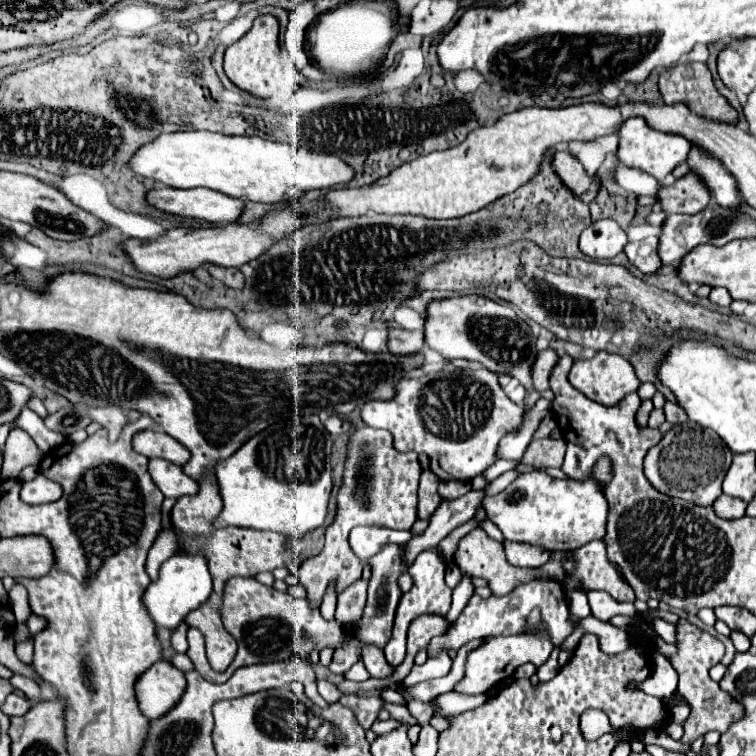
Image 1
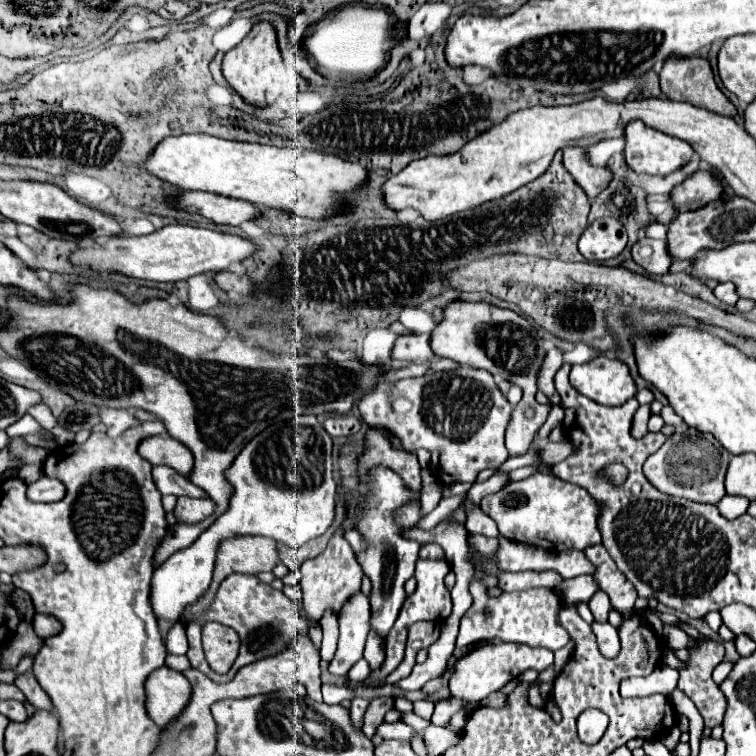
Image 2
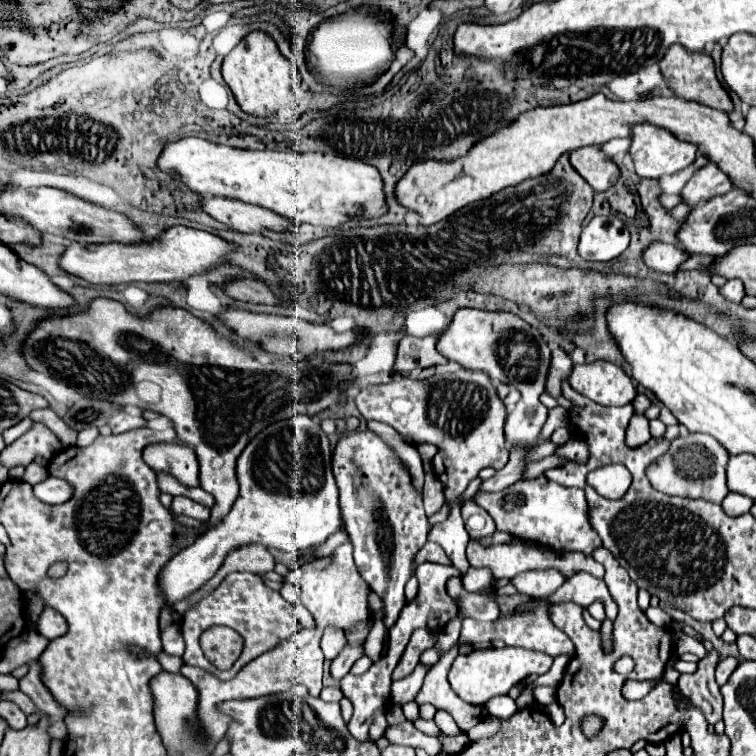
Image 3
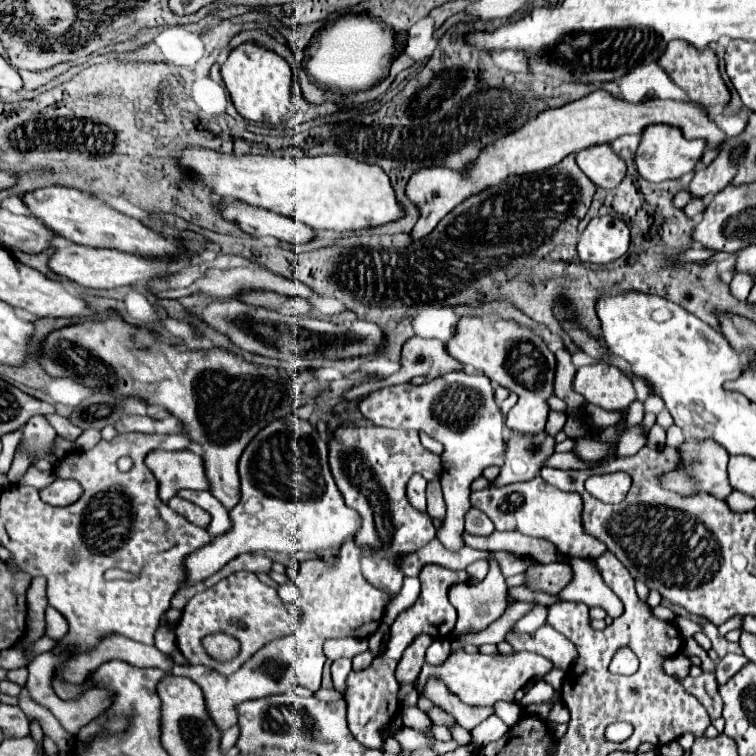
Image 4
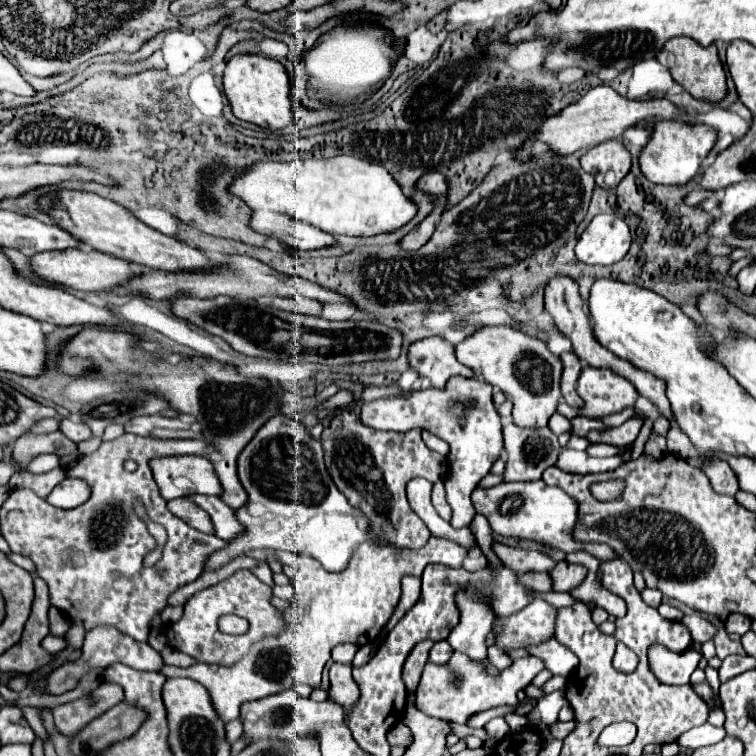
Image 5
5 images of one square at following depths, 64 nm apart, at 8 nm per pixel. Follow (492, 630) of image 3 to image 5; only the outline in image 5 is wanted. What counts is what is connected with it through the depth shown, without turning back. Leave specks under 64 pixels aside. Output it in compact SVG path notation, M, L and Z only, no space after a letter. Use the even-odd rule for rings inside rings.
M550 638L548 642L528 648L532 656L540 658L544 662L544 666L552 672L552 674L560 674L560 676L570 676L576 668L578 668L578 660L576 656L562 646L560 642L556 642L554 638Z

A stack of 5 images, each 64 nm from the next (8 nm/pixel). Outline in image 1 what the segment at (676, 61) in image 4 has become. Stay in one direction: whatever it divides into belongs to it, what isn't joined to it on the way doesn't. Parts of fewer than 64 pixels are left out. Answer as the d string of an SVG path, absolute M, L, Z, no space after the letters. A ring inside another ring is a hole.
M686 62L686 64L678 64L678 66L670 68L668 76L660 78L660 94L662 94L666 104L684 102L684 104L688 104L688 108L692 108L692 112L696 112L700 116L714 118L714 120L720 120L720 122L728 122L728 124L736 124L738 112L716 90L716 86L712 82L712 74L710 74L710 70L704 62Z

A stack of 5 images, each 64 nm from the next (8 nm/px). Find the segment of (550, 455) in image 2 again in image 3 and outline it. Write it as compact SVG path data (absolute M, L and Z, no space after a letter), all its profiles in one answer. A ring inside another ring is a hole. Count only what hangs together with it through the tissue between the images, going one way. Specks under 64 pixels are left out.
M574 436L564 446L560 446L556 454L566 456L566 458L570 458L574 462L584 462L584 460L588 460L588 444L584 444L584 438Z

